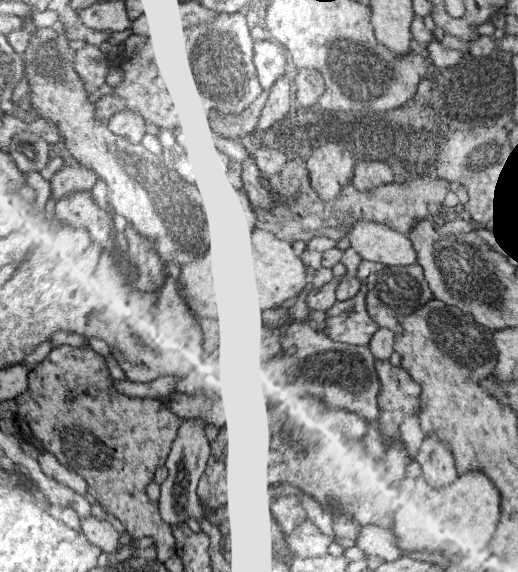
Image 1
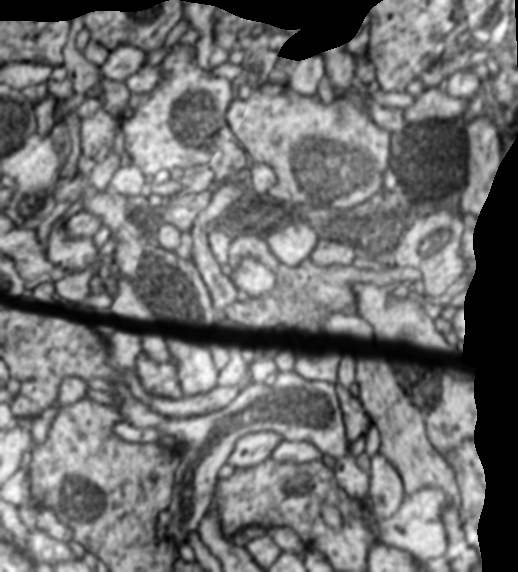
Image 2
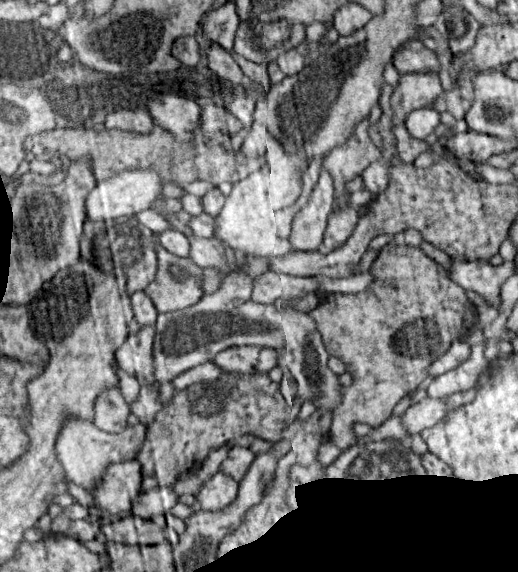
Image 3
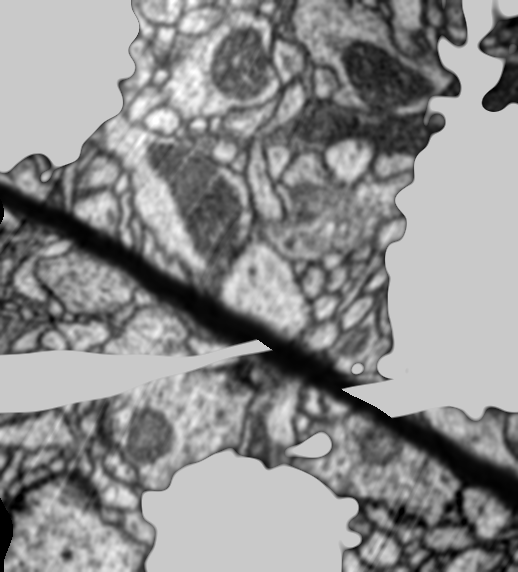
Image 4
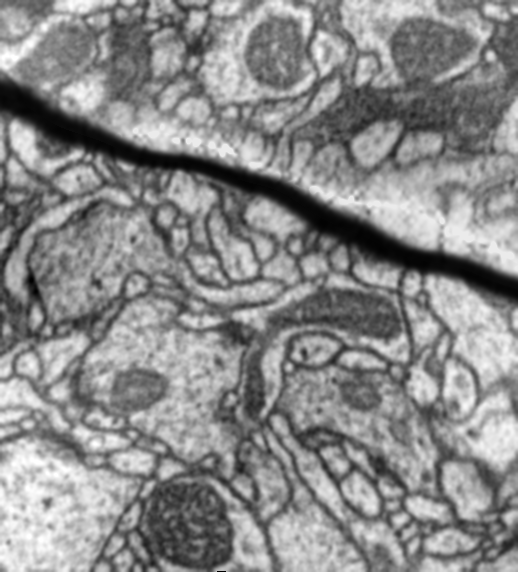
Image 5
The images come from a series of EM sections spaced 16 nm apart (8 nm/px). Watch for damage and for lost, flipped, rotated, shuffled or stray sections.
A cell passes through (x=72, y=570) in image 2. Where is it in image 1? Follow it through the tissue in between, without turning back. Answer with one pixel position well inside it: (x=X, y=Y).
(x=100, y=533)

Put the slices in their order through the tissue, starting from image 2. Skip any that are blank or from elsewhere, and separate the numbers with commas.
2, 5, 4, 3, 1

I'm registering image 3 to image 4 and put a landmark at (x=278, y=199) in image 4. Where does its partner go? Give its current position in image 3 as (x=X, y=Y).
(x=244, y=141)

